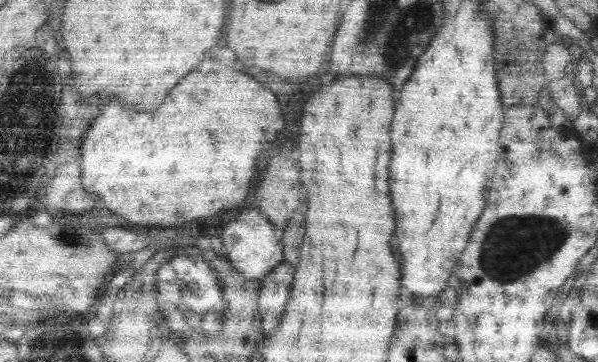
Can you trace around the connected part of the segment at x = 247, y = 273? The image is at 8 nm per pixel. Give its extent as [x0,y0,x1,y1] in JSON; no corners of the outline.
[220,209,284,280]

